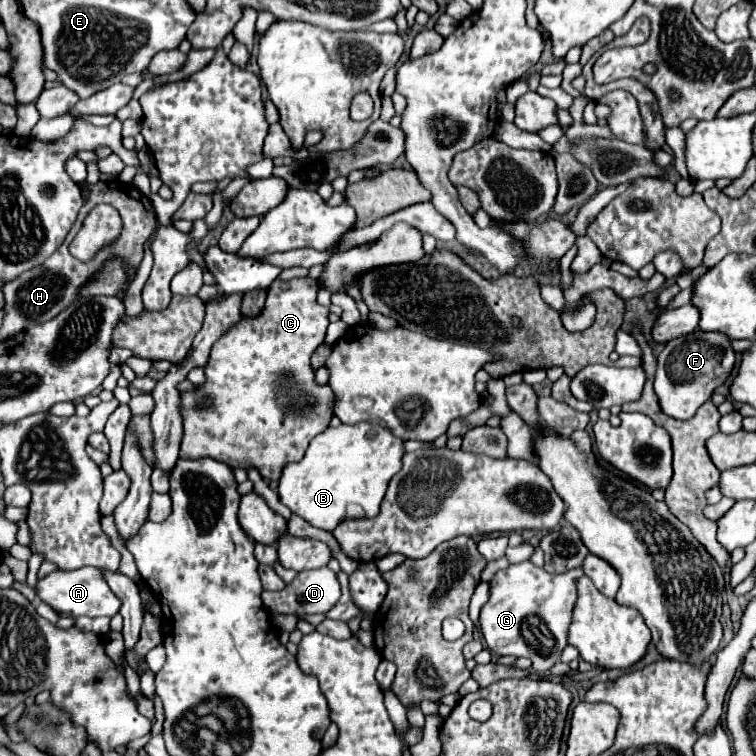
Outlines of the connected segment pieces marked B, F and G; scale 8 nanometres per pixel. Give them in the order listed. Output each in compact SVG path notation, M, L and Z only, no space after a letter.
M341 424L339 428L327 428L323 434L315 436L299 462L289 462L279 478L279 500L297 516L301 516L305 522L309 522L315 528L333 532L335 526L347 518L347 508L351 504L357 504L363 508L365 518L373 518L379 514L379 504L387 492L387 484L401 470L401 456L403 456L403 440L395 438L387 428L379 424L359 424L359 426L347 426Z
M693 330L687 336L667 342L663 352L657 356L657 372L653 380L661 412L677 420L691 418L697 408L711 398L713 390L727 380L733 362L735 352L731 348L731 342L725 334L719 332Z
M529 560L511 564L507 570L501 570L491 580L491 598L481 608L479 626L483 632L483 638L487 642L487 648L499 656L525 656L529 658L531 670L537 674L547 674L555 662L559 662L559 656L563 648L567 646L567 626L571 622L571 606L575 604L575 580L583 576L582 568L573 568L567 574L547 574L543 568L537 568Z

